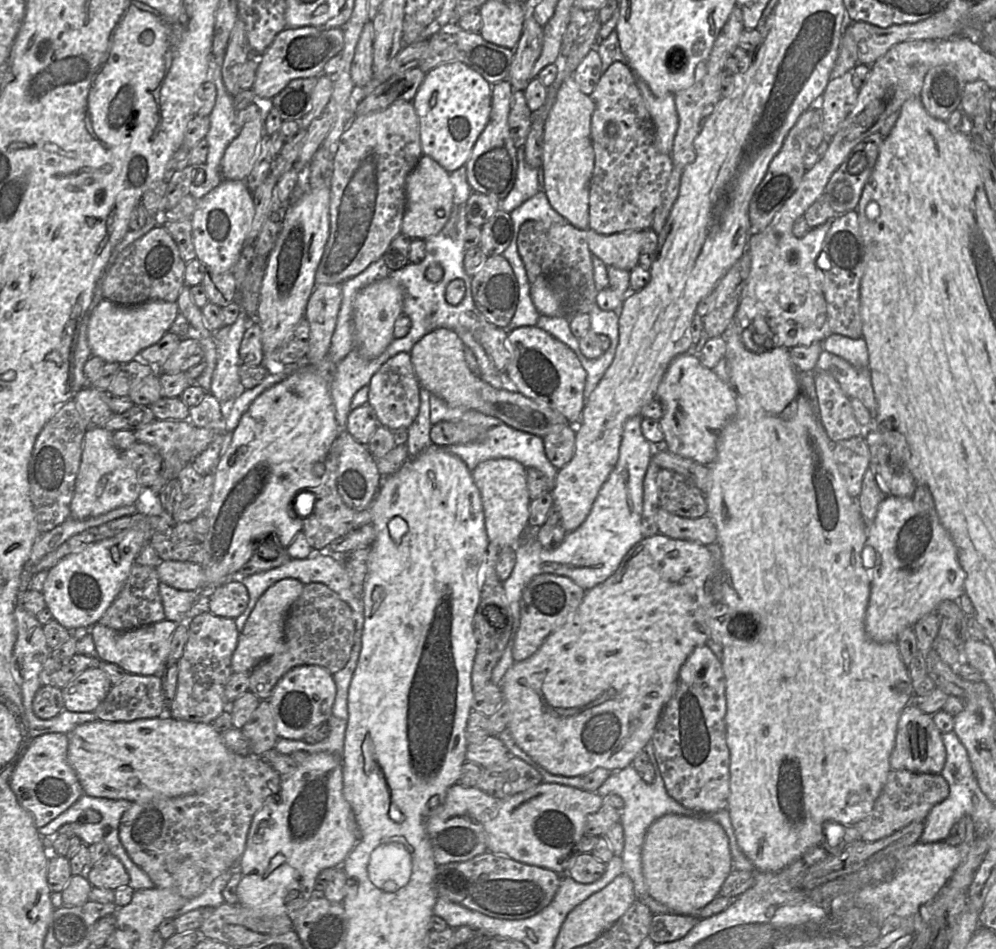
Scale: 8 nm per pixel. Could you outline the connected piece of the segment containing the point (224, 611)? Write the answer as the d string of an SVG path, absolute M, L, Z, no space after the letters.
M238 580L229 581L213 589L208 596L208 611L212 614L236 619L247 608L249 593Z

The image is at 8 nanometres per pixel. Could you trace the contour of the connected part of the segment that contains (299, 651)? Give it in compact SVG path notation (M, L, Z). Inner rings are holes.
M304 584L299 598L292 604L285 621L284 650L250 672L249 689L260 700L268 700L280 678L300 665L318 665L334 674L345 667L354 643L355 622L350 606L326 585Z

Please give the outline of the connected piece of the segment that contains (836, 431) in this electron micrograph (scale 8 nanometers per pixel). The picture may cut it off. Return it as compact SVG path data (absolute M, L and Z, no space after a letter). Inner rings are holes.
M813 371L818 419L832 443L862 435L866 428L856 421L848 398L835 378L824 371Z

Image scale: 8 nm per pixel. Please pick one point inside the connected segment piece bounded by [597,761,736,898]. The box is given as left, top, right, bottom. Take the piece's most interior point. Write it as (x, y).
(644, 802)

